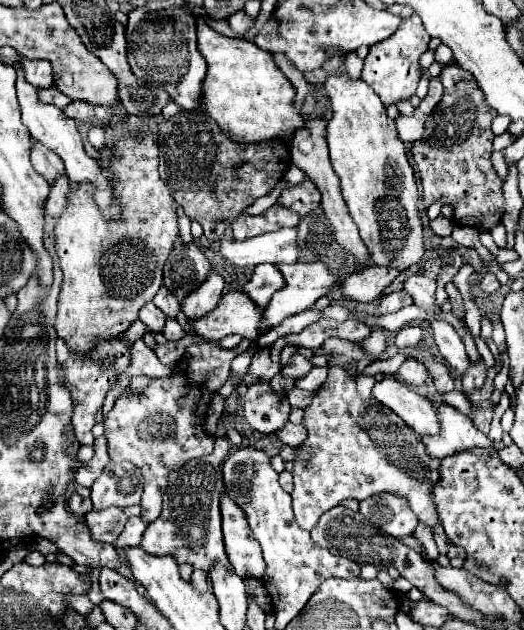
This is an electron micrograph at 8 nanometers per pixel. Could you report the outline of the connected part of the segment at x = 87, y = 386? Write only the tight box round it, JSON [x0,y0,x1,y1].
[57,339,129,445]

